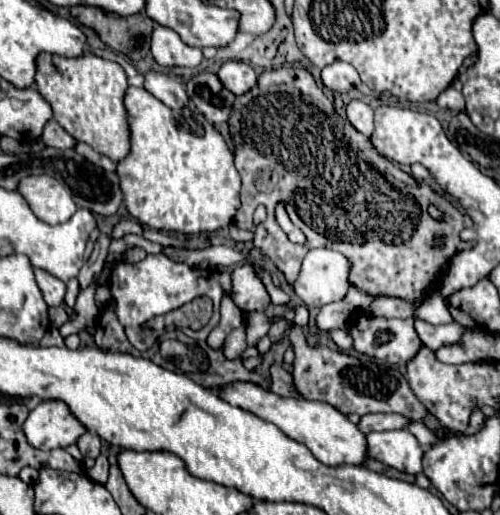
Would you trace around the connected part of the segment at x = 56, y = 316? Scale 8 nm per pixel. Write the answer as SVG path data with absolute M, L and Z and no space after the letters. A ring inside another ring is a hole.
M49 307L49 319L55 327L61 327L69 319L69 315L65 313L63 307Z

